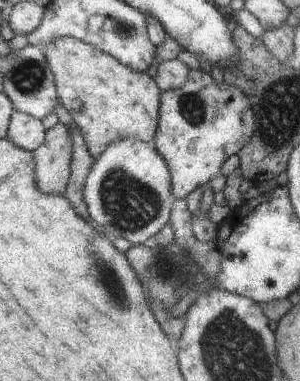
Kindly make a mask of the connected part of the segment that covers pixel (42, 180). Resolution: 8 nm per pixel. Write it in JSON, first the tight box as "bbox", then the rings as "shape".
{"bbox":[34,123,74,196],"shape":[[[58,123],[46,133],[46,141],[34,152],[36,181],[41,192],[64,196],[72,178],[74,146],[70,129]]]}

